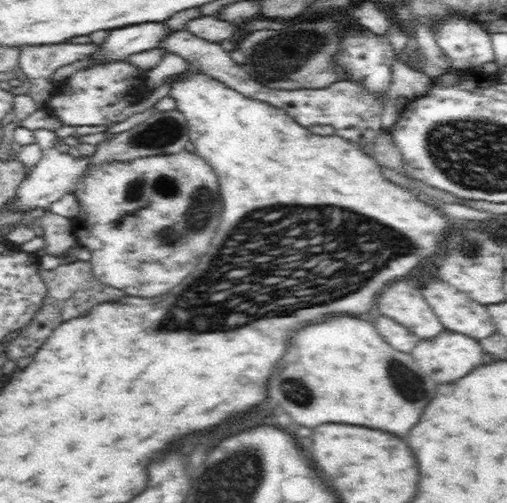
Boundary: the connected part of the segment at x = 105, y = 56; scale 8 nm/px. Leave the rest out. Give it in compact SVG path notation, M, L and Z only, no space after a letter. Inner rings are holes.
M163 22L141 23L110 30L108 39L100 44L100 51L88 57L88 61L124 61L132 53L160 48L172 33L174 29Z

